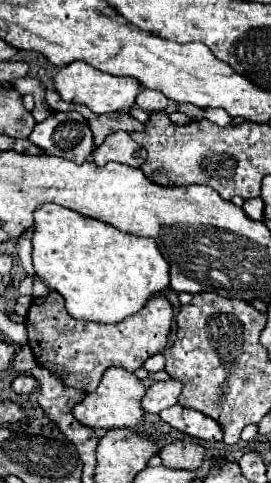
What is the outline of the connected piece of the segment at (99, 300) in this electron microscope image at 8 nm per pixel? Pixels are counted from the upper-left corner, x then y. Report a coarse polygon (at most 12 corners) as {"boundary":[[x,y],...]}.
{"boundary":[[57,204],[35,276],[73,318],[115,324],[169,286],[153,238]]}

